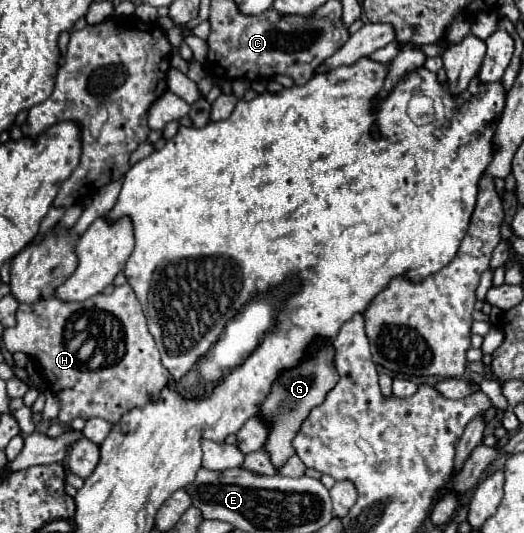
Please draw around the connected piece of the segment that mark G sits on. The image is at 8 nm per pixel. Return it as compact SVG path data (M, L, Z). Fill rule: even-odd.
M315 337L313 343L307 347L301 363L295 365L293 369L285 369L279 373L279 377L271 385L269 395L257 409L257 417L261 417L269 427L269 435L263 445L263 451L269 453L269 459L277 471L287 463L289 457L295 455L293 439L297 437L297 433L299 433L303 421L309 417L311 409L321 405L325 401L327 393L339 381L339 373L335 369L333 357L335 357L333 343L329 343L323 337Z

